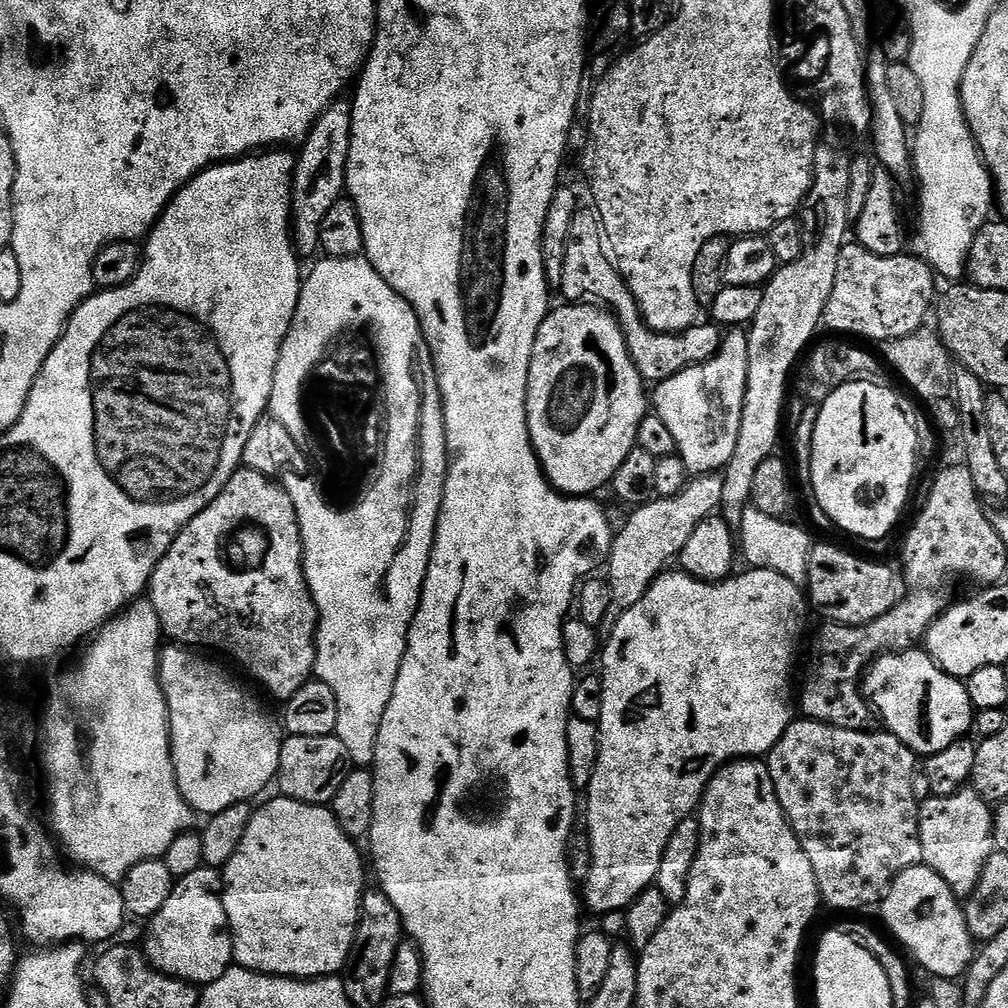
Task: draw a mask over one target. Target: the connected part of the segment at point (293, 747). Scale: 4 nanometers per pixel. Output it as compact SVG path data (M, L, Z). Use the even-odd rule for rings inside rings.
M335 734L322 738L288 736L280 745L280 757L274 780L276 784L280 783L279 795L303 804L328 806L353 768L350 750L346 750L345 744Z

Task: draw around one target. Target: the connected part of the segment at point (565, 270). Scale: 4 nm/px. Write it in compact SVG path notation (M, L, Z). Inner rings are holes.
M581 207L574 214L574 222L570 222L570 238L566 242L566 266L562 266L562 282L558 288L559 291L564 291L565 297L563 299L565 301L591 302L597 306L603 306L616 317L616 321L620 323L622 334L626 338L626 346L630 350L636 369L645 382L651 382L653 385L661 384L666 378L674 378L674 374L686 370L690 366L706 362L711 356L715 356L716 351L720 348L722 332L712 322L707 322L708 324L697 323L679 334L656 332L648 325L644 320L644 315L640 313L640 307L630 290L630 286L622 278L622 274L612 263L611 255L606 251L606 241L602 235L600 217L596 215L591 207Z

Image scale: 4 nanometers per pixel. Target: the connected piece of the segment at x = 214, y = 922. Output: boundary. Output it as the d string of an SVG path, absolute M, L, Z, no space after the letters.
M201 866L193 873L177 879L173 883L170 898L166 898L166 906L162 906L162 910L158 910L158 914L154 914L151 920L147 921L146 928L148 933L144 936L144 944L142 943L145 958L152 967L167 976L173 976L175 980L207 986L218 982L218 978L222 978L222 974L226 974L226 970L233 967L232 933L228 931L224 905L224 881L217 869Z

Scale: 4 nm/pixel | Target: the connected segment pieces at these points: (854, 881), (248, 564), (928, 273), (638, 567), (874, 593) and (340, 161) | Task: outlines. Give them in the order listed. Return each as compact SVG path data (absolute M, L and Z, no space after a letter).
M796 718L766 757L774 794L802 850L806 850L810 866L814 866L821 901L840 912L879 905L898 874L917 867L922 861L922 842L918 838L921 801L916 800L915 784L918 757L891 732L872 731L855 732L817 720Z
M246 467L237 470L230 478L230 482L226 482L226 486L220 491L218 498L214 498L214 502L210 502L210 506L206 506L206 510L199 512L176 535L170 550L166 550L162 562L158 562L158 566L154 570L147 595L158 614L161 633L167 639L169 636L172 639L169 641L173 645L183 646L189 650L217 648L218 651L225 652L238 667L245 668L270 695L277 696L277 701L289 700L291 696L298 694L298 690L302 690L304 684L313 679L316 670L316 625L318 623L316 603L304 577L304 547L300 537L300 523L296 517L296 507L290 500L287 490L273 477L263 476Z
M855 242L845 243L842 254L838 254L838 278L834 278L834 291L830 294L830 302L826 302L823 327L829 328L829 333L843 334L848 338L861 336L864 340L893 340L906 338L906 334L914 334L925 327L927 318L934 308L934 293L937 291L937 277L934 275L928 261L919 255L879 256L866 250Z
M709 474L707 476L692 476L687 486L680 491L677 496L662 496L653 498L647 504L642 504L631 509L632 512L628 516L628 521L624 525L619 525L618 531L612 538L612 549L606 561L606 581L610 587L610 606L607 607L604 616L599 625L596 627L597 633L606 638L613 632L614 626L617 625L618 618L622 618L622 614L626 614L626 610L630 610L630 606L635 606L637 602L642 602L642 598L646 594L646 590L669 567L668 564L679 557L682 546L686 546L686 542L690 538L690 534L694 534L694 526L698 526L698 522L702 522L706 518L717 515L721 511L720 503L722 502L722 482L723 475Z
M813 543L812 553L808 555L808 583L806 596L811 607L816 608L825 617L825 621L833 624L869 624L871 620L882 618L882 614L890 611L902 599L906 589L901 573L896 572L888 564L875 564L872 560L863 560L852 552L843 552L832 544Z
M337 98L316 119L316 125L299 145L296 169L292 171L292 244L301 258L315 257L321 251L322 221L326 219L326 214L330 214L330 206L345 195L351 133L351 103L347 99Z

